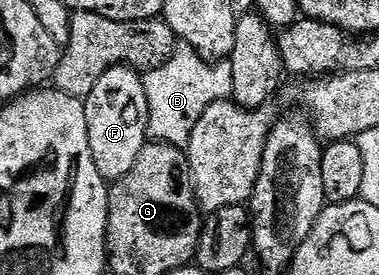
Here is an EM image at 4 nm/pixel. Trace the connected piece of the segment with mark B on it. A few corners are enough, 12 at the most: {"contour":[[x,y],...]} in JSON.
{"contour":[[194,48],[143,74],[147,129],[186,148],[201,112],[231,98],[230,61]]}

